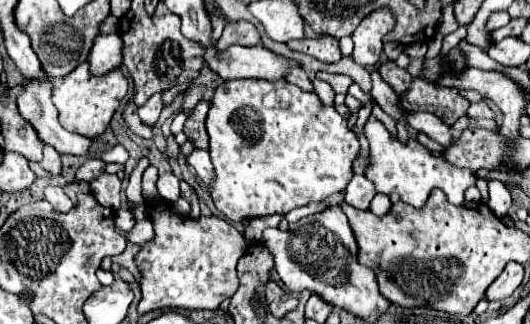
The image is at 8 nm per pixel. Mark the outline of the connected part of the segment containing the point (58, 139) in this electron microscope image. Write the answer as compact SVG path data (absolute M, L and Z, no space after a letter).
M23 78L21 86L23 92L17 96L19 114L33 126L39 140L43 140L43 144L55 148L61 154L85 156L91 140L75 136L75 132L67 132L59 124L55 106L51 102L51 90L55 88L55 82Z

